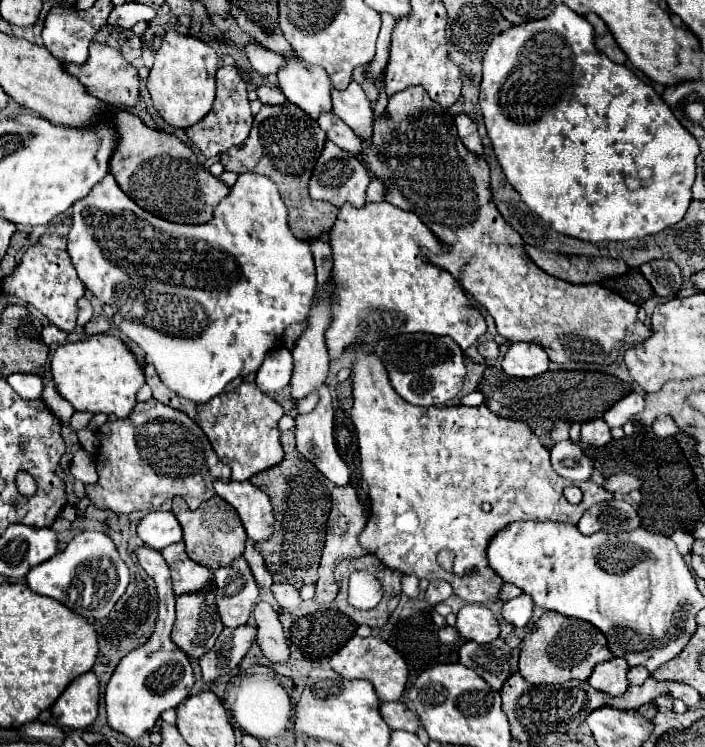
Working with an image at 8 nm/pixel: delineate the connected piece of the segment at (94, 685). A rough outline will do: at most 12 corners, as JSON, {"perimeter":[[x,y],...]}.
{"perimeter":[[76,678],[54,702],[60,726],[86,730],[98,716],[98,678]]}

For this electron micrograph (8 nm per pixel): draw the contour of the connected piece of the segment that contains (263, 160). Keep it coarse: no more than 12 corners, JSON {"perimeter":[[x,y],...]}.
{"perimeter":[[262,106],[226,170],[268,176],[298,240],[338,210],[308,196],[326,142],[298,106]]}

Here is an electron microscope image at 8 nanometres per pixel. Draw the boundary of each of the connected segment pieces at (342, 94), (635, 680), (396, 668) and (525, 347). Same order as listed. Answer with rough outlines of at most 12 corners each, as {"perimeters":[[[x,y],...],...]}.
{"perimeters":[[[358,82],[332,92],[334,114],[372,142],[372,106]],[[642,666],[628,670],[628,684],[644,684],[648,670]],[[374,636],[350,638],[330,658],[348,680],[400,700],[404,658]],[[516,342],[502,358],[508,376],[532,378],[548,370],[538,344]]]}

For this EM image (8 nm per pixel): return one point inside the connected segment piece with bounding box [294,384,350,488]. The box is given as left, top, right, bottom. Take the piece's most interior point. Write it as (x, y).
(315, 440)

